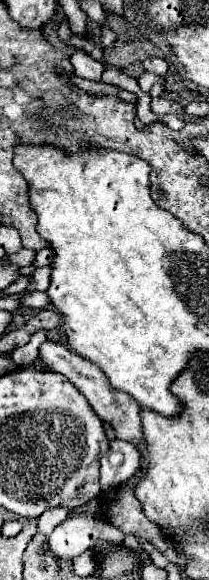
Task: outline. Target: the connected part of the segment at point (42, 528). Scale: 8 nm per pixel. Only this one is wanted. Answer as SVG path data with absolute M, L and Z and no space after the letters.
M58 508L56 512L52 512L52 510L44 512L44 514L38 518L38 532L50 536L52 530L54 530L54 526L58 526L60 522L64 522L66 516L68 516L68 510L64 510L64 508Z

